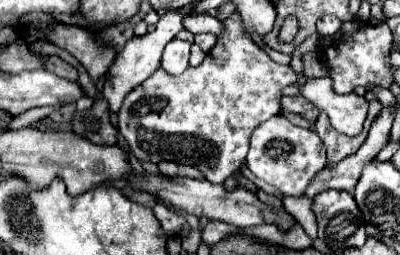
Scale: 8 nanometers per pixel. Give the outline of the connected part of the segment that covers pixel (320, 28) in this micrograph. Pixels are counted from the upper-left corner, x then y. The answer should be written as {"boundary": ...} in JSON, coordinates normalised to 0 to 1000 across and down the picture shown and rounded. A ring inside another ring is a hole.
{"boundary":[[[808,63],[803,86],[793,86],[793,125],[803,141],[833,141],[833,133],[843,133],[853,118],[853,102],[858,102],[858,86],[848,71],[838,71],[838,63]]]}

